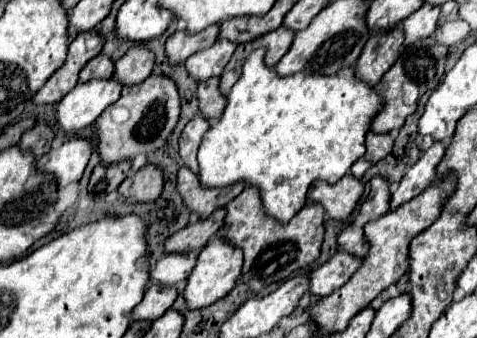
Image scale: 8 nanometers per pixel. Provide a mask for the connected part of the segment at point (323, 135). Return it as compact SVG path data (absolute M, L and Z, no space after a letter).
M257 49L245 61L239 81L227 95L227 107L221 119L205 133L197 155L199 181L205 189L247 181L251 187L259 189L265 215L285 225L305 205L307 189L313 181L339 181L365 153L365 133L369 131L371 119L381 109L381 97L369 85L355 79L353 67L341 69L341 75L331 77L309 73L279 77L273 67L263 63L263 53L263 49Z

